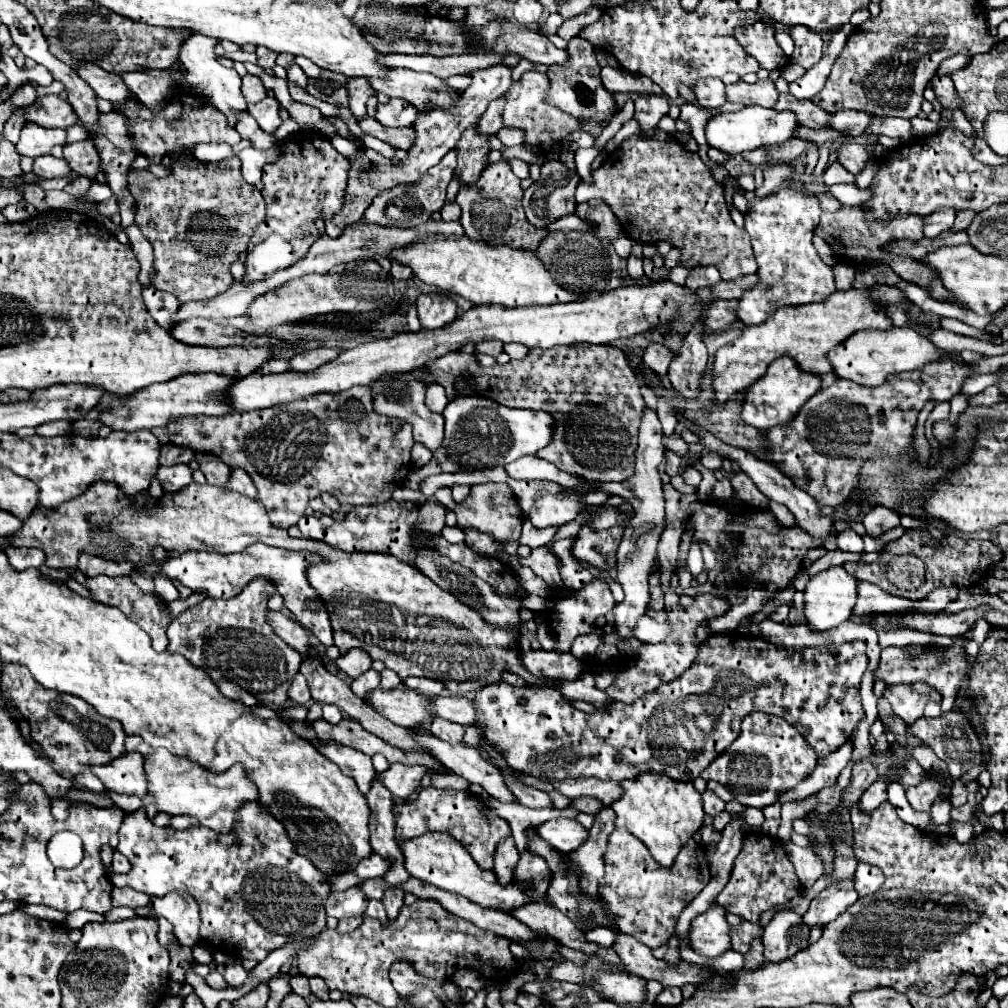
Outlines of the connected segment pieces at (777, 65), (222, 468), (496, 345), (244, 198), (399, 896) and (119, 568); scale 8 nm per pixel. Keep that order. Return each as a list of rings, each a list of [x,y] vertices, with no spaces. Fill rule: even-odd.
[[[757,21],[753,25],[747,27],[739,27],[735,29],[733,37],[739,41],[739,45],[759,61],[759,65],[767,71],[773,69],[781,69],[783,65],[787,65],[787,57],[783,53],[783,49],[777,45],[775,41],[775,29],[771,23],[763,23]]]
[[[195,453],[195,459],[199,463],[199,469],[207,477],[209,485],[219,485],[219,487],[227,485],[227,481],[229,481],[229,467],[217,455]]]
[[[483,341],[483,343],[479,343],[477,345],[477,351],[475,351],[475,355],[479,355],[479,353],[487,353],[487,355],[491,355],[491,357],[497,357],[499,353],[503,353],[503,343],[501,341]]]
[[[235,159],[235,165],[231,165],[229,169],[221,169],[217,163],[197,160],[197,165],[193,165],[177,161],[173,165],[173,175],[159,179],[149,171],[137,169],[129,173],[127,183],[129,191],[135,197],[135,223],[145,239],[153,245],[153,285],[161,291],[173,293],[179,303],[213,299],[225,293],[231,287],[233,279],[229,271],[231,261],[235,261],[239,253],[247,249],[253,231],[259,223],[263,223],[265,217],[263,195],[241,177],[241,163]]]
[[[393,887],[393,891],[385,891],[385,897],[383,897],[383,905],[385,905],[385,911],[387,911],[387,917],[391,921],[397,919],[401,907],[403,907],[403,891],[397,891],[397,887]]]
[[[81,553],[79,557],[79,571],[85,575],[109,575],[109,577],[117,577],[117,575],[129,575],[133,571],[131,563],[117,563],[117,561],[109,561],[109,559],[101,559],[89,553]]]

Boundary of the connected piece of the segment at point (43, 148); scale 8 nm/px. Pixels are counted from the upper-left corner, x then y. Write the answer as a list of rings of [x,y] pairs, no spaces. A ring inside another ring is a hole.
[[[25,123],[25,127],[21,129],[21,139],[15,145],[19,155],[27,155],[27,157],[41,157],[51,153],[51,149],[55,145],[65,145],[65,131],[57,131],[57,129],[45,129],[37,123]]]

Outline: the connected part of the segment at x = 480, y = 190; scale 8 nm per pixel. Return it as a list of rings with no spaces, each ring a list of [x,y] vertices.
[[[507,161],[487,165],[485,171],[481,173],[481,179],[473,183],[473,187],[461,187],[455,199],[457,205],[461,207],[461,225],[465,229],[465,235],[477,241],[481,239],[485,241],[485,237],[489,237],[487,239],[489,245],[501,243],[513,249],[535,253],[541,241],[547,237],[547,231],[537,229],[527,221],[521,207],[521,195],[523,189],[519,187],[519,179],[511,171],[511,165]]]

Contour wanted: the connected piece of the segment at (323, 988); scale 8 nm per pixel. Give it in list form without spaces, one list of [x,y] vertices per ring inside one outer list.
[[[311,977],[309,979],[309,983],[311,983],[311,993],[315,995],[315,997],[319,997],[319,999],[329,999],[329,987],[325,985],[325,981],[321,979],[321,977]]]

